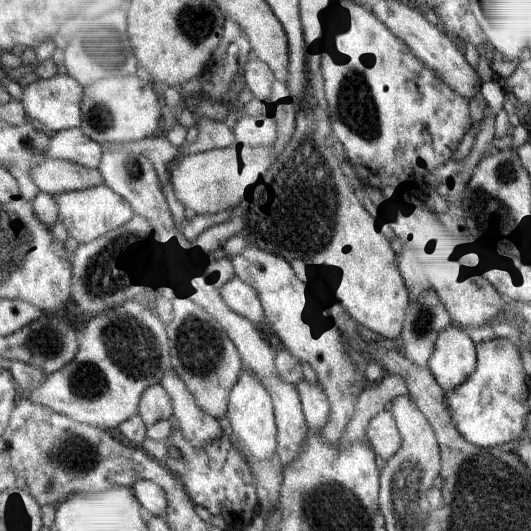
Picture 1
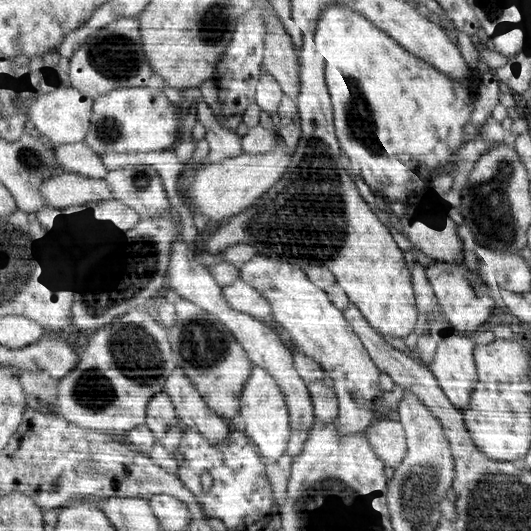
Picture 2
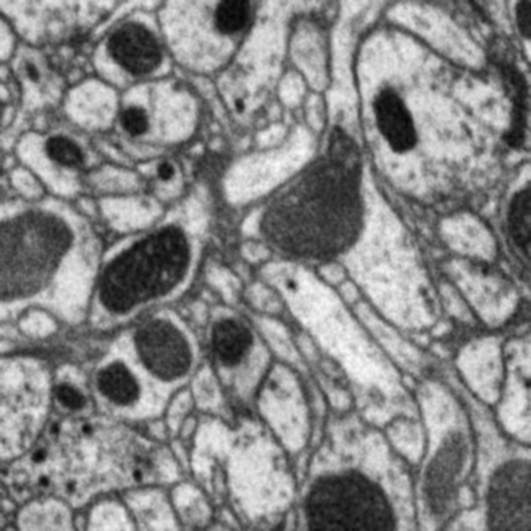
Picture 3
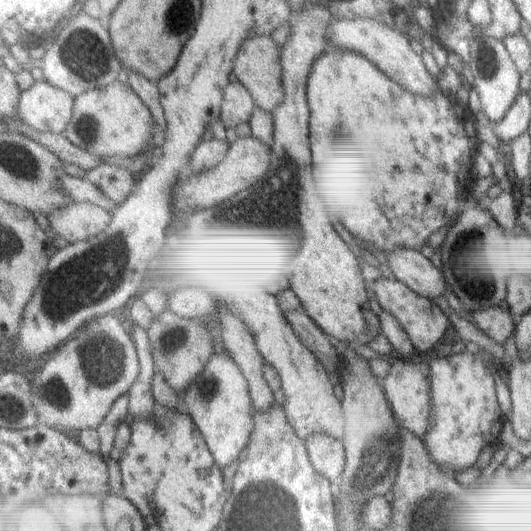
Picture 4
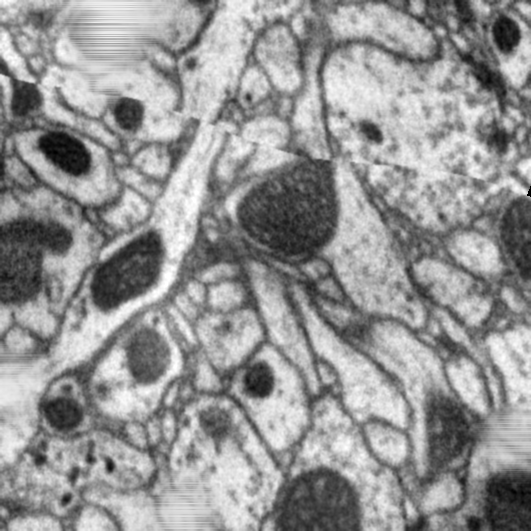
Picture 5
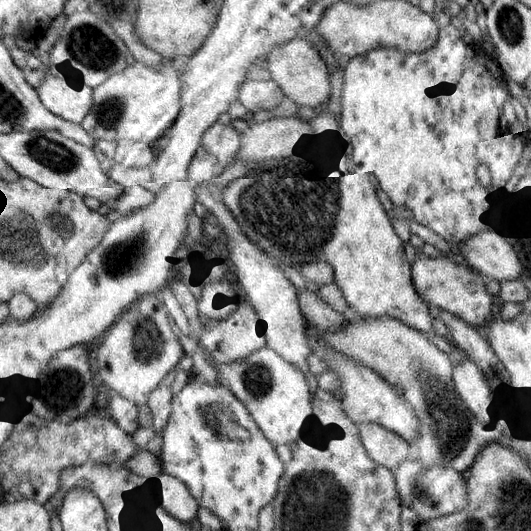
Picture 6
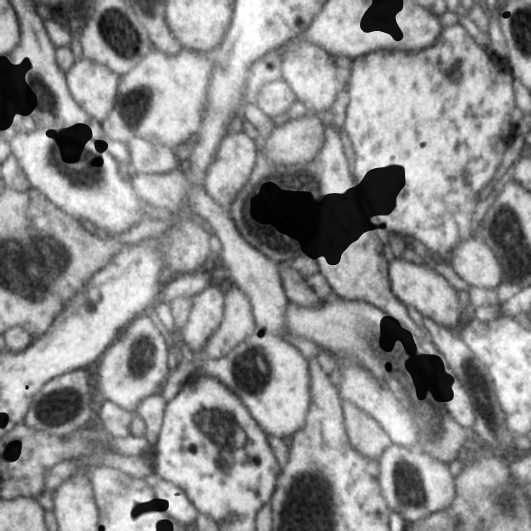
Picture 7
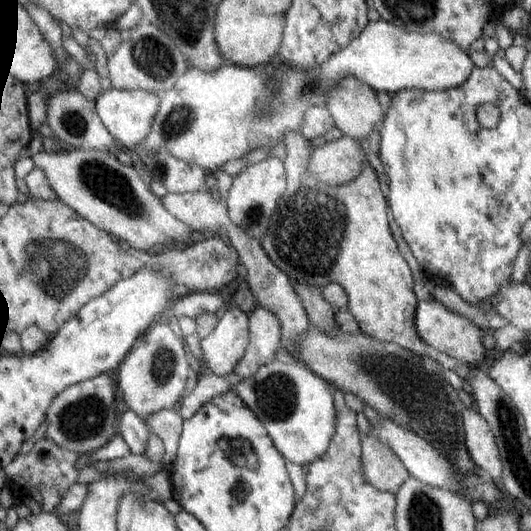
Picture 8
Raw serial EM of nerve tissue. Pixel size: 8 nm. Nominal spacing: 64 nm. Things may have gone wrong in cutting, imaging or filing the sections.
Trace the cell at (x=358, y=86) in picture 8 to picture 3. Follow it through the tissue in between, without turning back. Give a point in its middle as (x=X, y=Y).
(x=310, y=53)

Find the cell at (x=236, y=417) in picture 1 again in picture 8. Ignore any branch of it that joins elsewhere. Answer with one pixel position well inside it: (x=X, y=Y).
(x=298, y=409)

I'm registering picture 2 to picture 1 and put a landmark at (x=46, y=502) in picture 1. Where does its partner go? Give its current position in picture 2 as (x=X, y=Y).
(x=47, y=508)

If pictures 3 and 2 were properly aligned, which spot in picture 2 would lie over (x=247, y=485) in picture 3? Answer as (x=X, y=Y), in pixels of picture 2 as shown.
(x=232, y=492)

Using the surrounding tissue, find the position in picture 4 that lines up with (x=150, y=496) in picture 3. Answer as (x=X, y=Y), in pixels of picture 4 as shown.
(x=79, y=507)

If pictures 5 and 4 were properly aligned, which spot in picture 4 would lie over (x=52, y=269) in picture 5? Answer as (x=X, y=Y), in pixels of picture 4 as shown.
(x=6, y=272)

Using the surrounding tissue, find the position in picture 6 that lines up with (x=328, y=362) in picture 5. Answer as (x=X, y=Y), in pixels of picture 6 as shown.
(x=326, y=369)

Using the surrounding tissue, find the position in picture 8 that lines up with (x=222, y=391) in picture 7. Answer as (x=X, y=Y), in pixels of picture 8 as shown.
(x=243, y=415)

